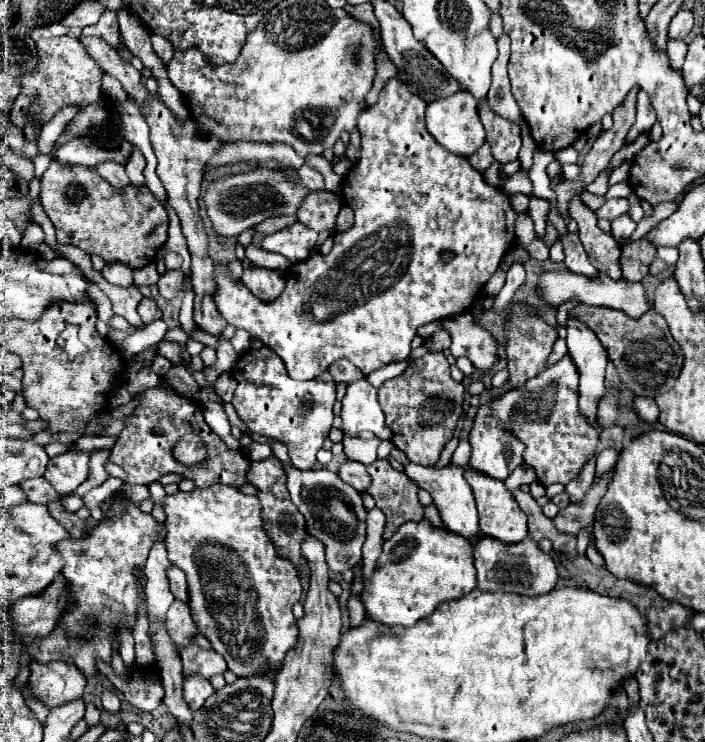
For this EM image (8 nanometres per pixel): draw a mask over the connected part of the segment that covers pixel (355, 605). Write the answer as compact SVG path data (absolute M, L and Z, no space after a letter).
M352 596L348 600L348 612L350 612L350 628L356 628L362 624L366 612L364 612L364 606L360 602L360 596Z

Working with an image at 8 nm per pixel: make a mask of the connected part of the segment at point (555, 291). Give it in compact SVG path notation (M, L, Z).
M568 270L566 272L542 272L542 276L538 278L538 292L540 292L540 298L552 306L562 306L570 300L576 300L576 302L588 304L588 306L616 308L632 318L634 316L638 318L652 308L652 302L646 296L646 290L642 284L634 284L628 280L608 280L608 276L600 276L600 274L596 278L588 278L582 274L568 272Z

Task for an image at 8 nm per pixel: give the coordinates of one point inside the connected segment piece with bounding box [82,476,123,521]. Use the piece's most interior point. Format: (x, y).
(95, 497)

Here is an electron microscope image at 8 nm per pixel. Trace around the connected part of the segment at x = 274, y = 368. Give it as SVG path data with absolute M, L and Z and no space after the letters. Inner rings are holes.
M262 346L260 350L248 350L238 360L240 374L252 374L252 382L240 382L236 386L232 406L244 424L262 436L286 444L290 462L300 470L310 470L316 464L316 452L332 430L332 404L336 400L336 384L328 372L308 382L296 382L286 374L286 366L276 352Z

